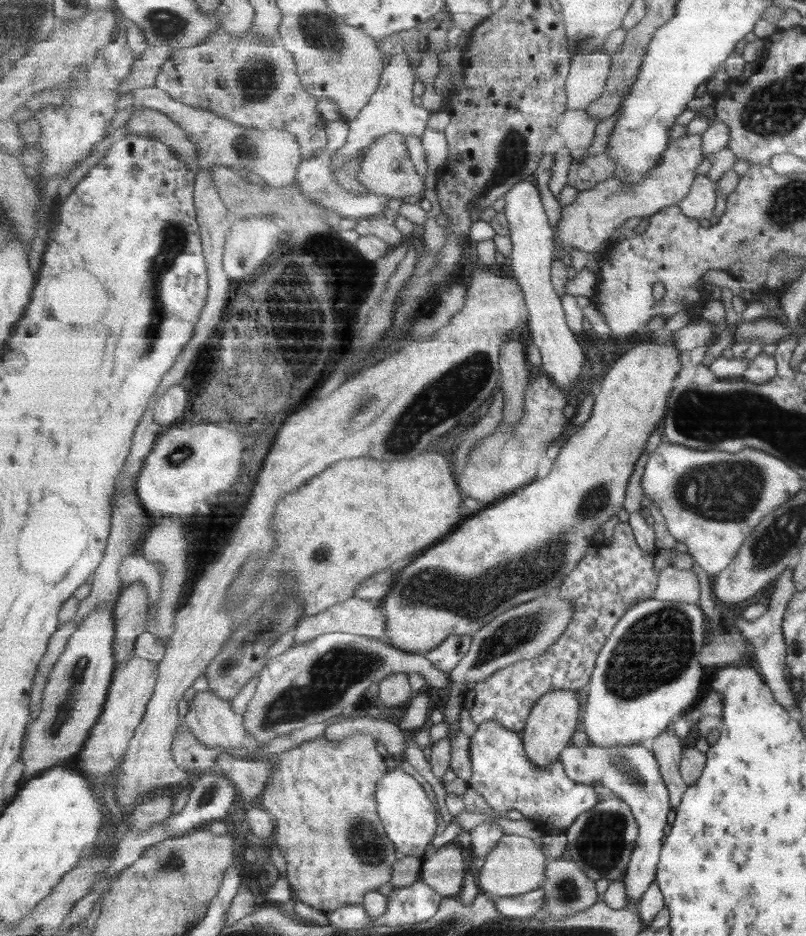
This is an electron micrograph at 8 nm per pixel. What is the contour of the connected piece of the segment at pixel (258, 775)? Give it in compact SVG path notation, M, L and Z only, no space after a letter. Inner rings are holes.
M232 752L221 753L216 760L216 768L234 780L240 799L248 805L264 792L276 769L270 760L237 759Z

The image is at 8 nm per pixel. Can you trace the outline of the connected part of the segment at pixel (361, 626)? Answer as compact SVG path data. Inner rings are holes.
M357 597L350 598L341 604L336 604L319 614L303 617L298 626L293 630L294 643L301 644L302 642L309 642L328 632L346 632L386 642L390 640L387 634L386 614L381 603Z

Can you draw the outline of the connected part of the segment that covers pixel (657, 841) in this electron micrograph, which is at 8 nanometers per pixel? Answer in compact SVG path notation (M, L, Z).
M639 742L631 746L612 746L603 748L590 746L568 746L563 750L561 758L566 773L571 780L593 786L599 782L609 790L609 795L617 796L630 804L640 826L640 835L628 869L622 878L627 887L629 901L637 904L643 899L645 892L657 878L660 856L668 829L667 814L673 810L670 803L670 789L662 777L662 765L651 749L650 743Z

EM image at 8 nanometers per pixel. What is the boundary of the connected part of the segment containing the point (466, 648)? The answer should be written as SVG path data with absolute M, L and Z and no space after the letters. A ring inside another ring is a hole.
M473 634L465 636L451 635L437 648L426 652L424 655L443 672L450 673L470 651Z

